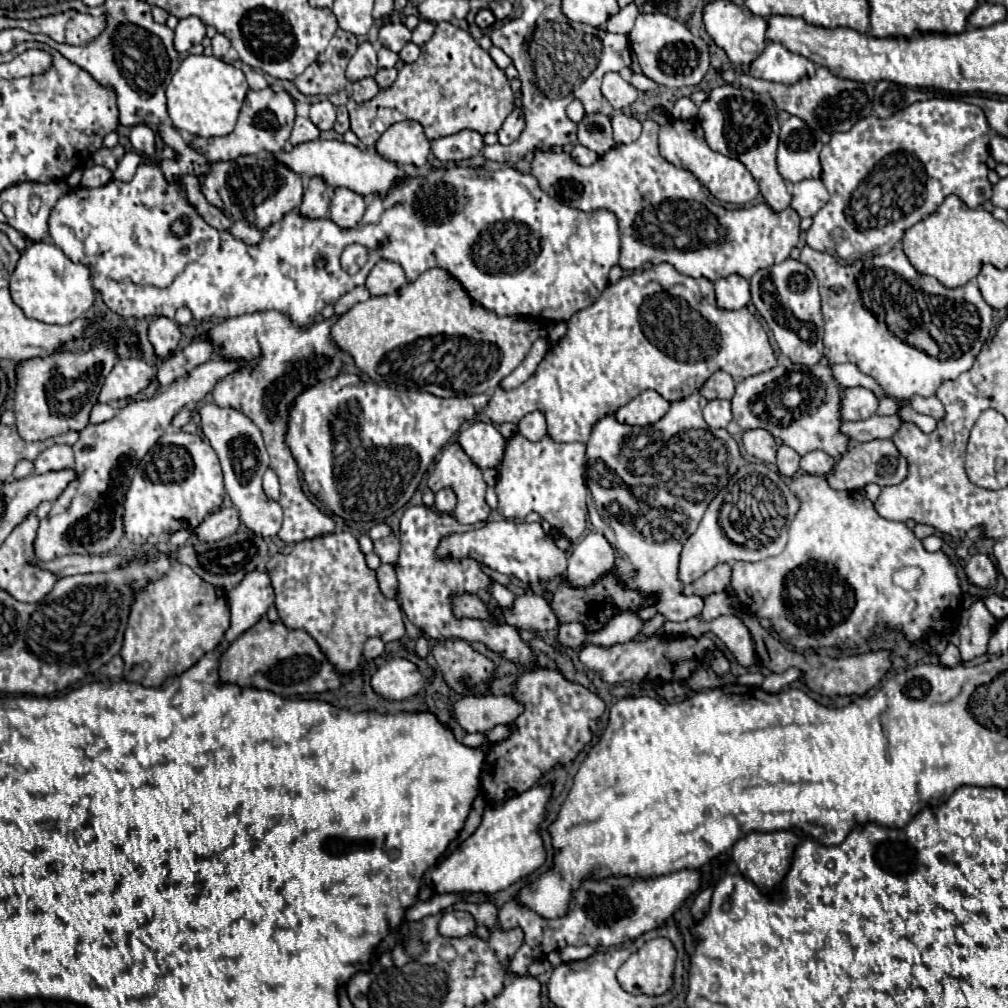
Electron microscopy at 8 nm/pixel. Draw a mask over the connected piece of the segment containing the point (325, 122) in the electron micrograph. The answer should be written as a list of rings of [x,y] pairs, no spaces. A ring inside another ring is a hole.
[[[318,101],[310,105],[310,121],[320,129],[320,131],[328,131],[332,129],[334,121],[336,121],[336,107],[330,101]]]

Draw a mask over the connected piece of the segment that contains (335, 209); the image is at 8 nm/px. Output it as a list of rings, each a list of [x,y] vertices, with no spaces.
[[[336,187],[330,201],[330,219],[340,227],[356,227],[364,215],[366,203],[360,193],[346,187]]]

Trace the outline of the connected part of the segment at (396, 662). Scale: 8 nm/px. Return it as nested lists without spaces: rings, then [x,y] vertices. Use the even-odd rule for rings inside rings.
[[[392,659],[372,675],[372,689],[386,699],[406,699],[418,691],[422,675],[408,659]]]

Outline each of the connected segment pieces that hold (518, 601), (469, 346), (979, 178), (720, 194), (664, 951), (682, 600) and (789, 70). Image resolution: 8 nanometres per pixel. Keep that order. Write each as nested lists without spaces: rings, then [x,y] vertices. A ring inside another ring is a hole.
[[[533,592],[516,597],[512,611],[502,611],[500,617],[516,629],[528,629],[538,633],[558,627],[558,619],[548,607],[548,601]]]
[[[436,267],[422,273],[416,283],[402,287],[400,293],[370,297],[368,301],[354,305],[348,313],[336,319],[330,329],[330,339],[376,383],[404,385],[406,389],[428,391],[436,397],[460,397],[486,393],[488,389],[498,387],[500,381],[524,361],[530,345],[540,335],[546,335],[546,329],[546,325],[532,319],[496,317],[494,313],[484,311],[480,305],[472,303],[472,299],[454,279],[450,279],[446,271]]]
[[[954,99],[918,101],[890,115],[890,119],[870,115],[860,119],[850,131],[831,133],[830,143],[826,143],[820,153],[822,183],[830,193],[830,201],[814,215],[814,223],[806,233],[808,245],[850,263],[870,255],[888,253],[896,243],[900,243],[906,229],[934,213],[948,195],[958,195],[972,209],[980,207],[992,197],[992,185],[986,177],[988,141],[990,127],[984,111],[976,105]]]
[[[672,119],[672,121],[664,123],[660,127],[660,155],[666,161],[670,161],[672,165],[688,169],[690,173],[694,173],[698,177],[698,181],[704,183],[710,189],[710,193],[724,203],[746,205],[760,195],[758,183],[754,181],[750,171],[738,159],[716,153],[708,147],[708,143],[704,139],[704,133],[702,133],[702,127],[696,119],[690,119],[690,121]]]
[[[658,937],[644,943],[642,949],[638,949],[628,957],[628,961],[618,969],[618,983],[632,995],[650,995],[650,997],[664,995],[674,985],[672,981],[674,965],[676,965],[676,949],[672,941],[666,937]]]
[[[694,393],[694,395],[690,395],[690,397],[686,397],[686,399],[680,399],[680,401],[674,401],[672,407],[670,407],[670,411],[668,411],[658,423],[646,425],[646,427],[624,425],[624,423],[618,423],[618,419],[616,419],[614,415],[606,415],[606,417],[602,417],[602,419],[594,425],[592,435],[590,435],[588,443],[586,443],[586,445],[588,445],[588,449],[586,449],[586,457],[588,457],[588,473],[586,473],[586,477],[588,477],[588,479],[586,479],[586,489],[588,489],[588,519],[590,519],[590,523],[592,523],[598,531],[602,531],[602,535],[604,535],[604,537],[608,539],[608,543],[614,547],[614,551],[616,551],[616,565],[614,565],[614,571],[620,575],[620,581],[622,581],[624,585],[632,587],[632,589],[638,589],[638,591],[646,593],[646,595],[658,593],[658,603],[648,605],[648,607],[642,607],[640,611],[636,611],[636,615],[642,617],[642,619],[652,618],[656,614],[656,611],[662,613],[666,620],[673,622],[686,621],[692,617],[696,617],[696,615],[700,615],[700,611],[702,611],[702,607],[704,607],[704,599],[698,597],[698,595],[686,597],[686,595],[680,593],[680,591],[682,591],[682,581],[678,579],[680,551],[682,551],[686,539],[696,531],[696,527],[698,527],[698,523],[700,523],[700,519],[702,519],[702,515],[704,515],[708,503],[714,499],[714,495],[718,495],[718,493],[726,487],[728,479],[736,473],[736,469],[738,469],[738,465],[740,465],[740,461],[742,461],[738,443],[734,441],[734,437],[732,437],[726,429],[724,429],[724,439],[718,439],[718,437],[716,437],[716,431],[714,431],[714,433],[710,431],[710,427],[708,427],[706,421],[702,419],[702,409],[700,409],[700,403],[698,403],[698,401],[700,401],[700,393]]]
[[[768,43],[764,53],[750,63],[750,75],[764,81],[794,85],[814,69],[812,61],[788,51],[780,43]]]

